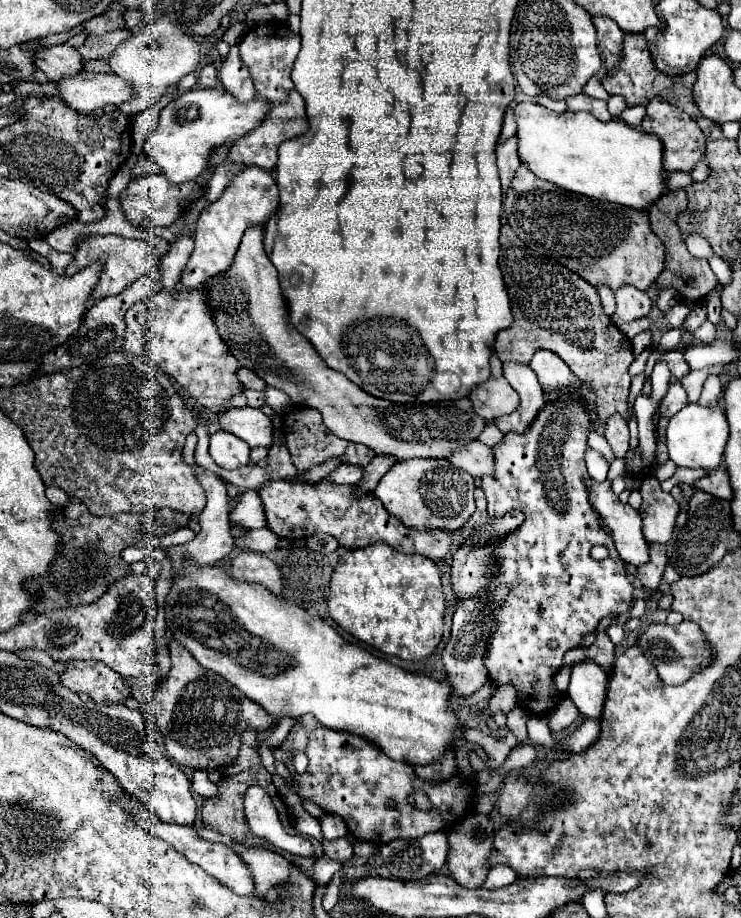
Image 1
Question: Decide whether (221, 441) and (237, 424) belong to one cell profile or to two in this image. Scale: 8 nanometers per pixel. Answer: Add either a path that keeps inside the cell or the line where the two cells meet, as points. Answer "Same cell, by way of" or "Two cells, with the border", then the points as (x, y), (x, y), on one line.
Two cells, with the border (222, 429), (247, 442), (251, 449)

